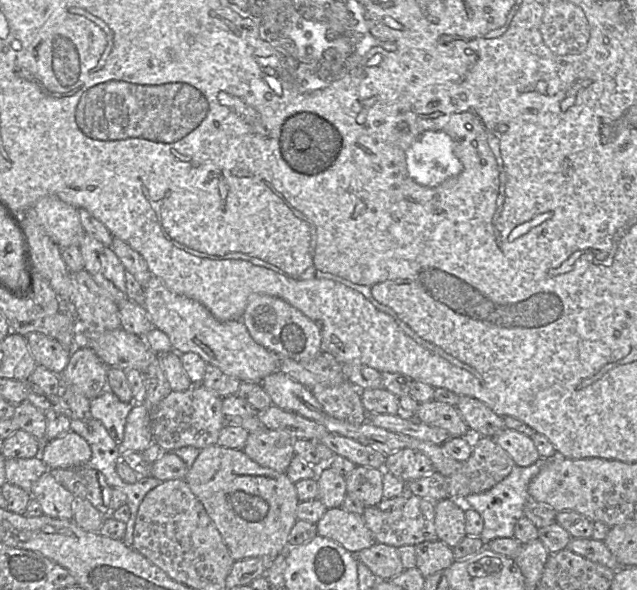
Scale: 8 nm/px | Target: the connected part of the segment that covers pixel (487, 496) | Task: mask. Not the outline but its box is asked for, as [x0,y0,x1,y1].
[460,456,547,547]

